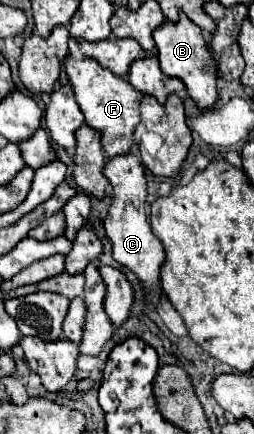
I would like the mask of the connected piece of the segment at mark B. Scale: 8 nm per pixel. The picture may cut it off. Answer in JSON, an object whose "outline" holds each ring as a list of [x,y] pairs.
{"outline":[[[180,16],[178,22],[170,22],[166,20],[164,26],[156,28],[154,32],[154,42],[156,42],[156,50],[158,50],[158,60],[160,60],[160,68],[168,74],[168,76],[176,76],[186,84],[188,96],[200,106],[212,106],[218,98],[218,76],[216,76],[216,64],[212,60],[212,54],[206,46],[206,40],[202,36],[202,30],[192,24],[192,20],[188,20],[186,16]]]}

